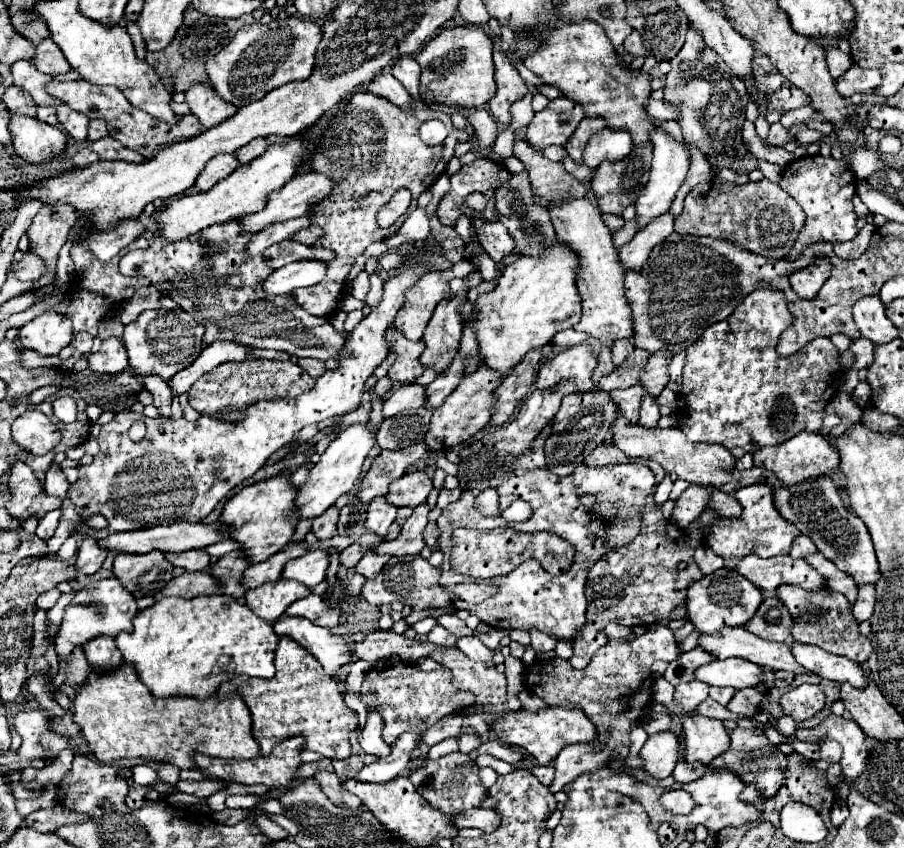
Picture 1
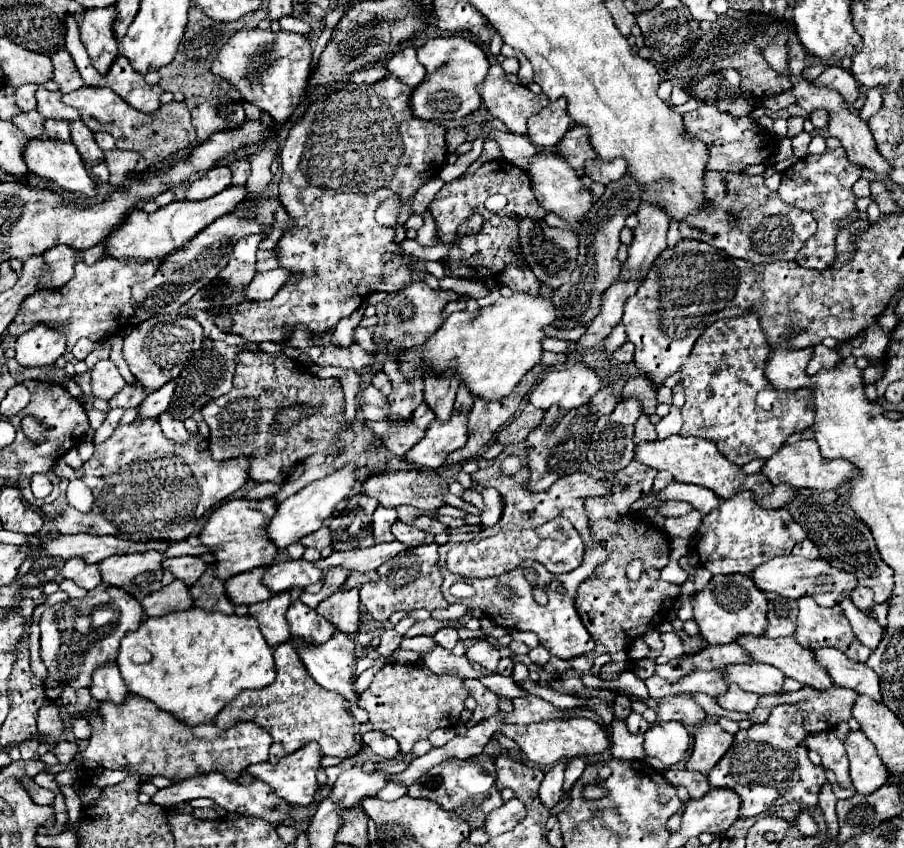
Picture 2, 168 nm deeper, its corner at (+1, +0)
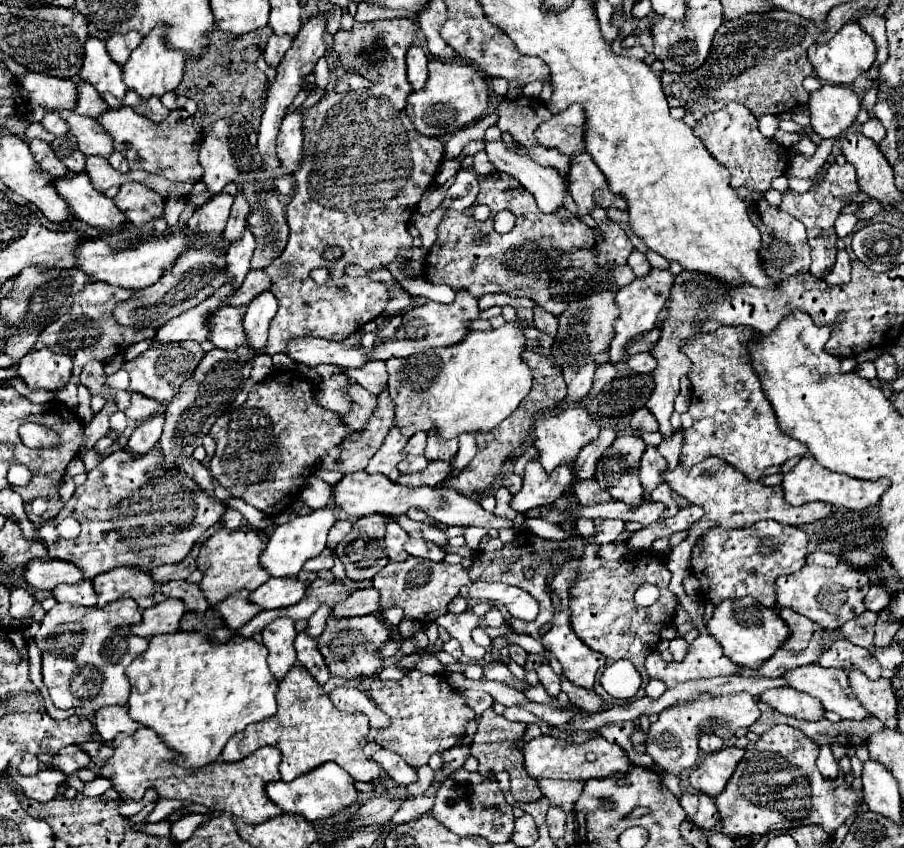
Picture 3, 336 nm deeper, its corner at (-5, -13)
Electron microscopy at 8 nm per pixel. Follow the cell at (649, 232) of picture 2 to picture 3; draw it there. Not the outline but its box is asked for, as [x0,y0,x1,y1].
[610,268,674,364]

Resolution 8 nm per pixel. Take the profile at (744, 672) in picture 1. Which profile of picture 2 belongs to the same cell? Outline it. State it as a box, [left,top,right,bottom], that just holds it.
[722,663,786,695]

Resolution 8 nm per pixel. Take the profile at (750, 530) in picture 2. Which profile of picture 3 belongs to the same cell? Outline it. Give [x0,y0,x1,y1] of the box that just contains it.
[692,520,808,608]

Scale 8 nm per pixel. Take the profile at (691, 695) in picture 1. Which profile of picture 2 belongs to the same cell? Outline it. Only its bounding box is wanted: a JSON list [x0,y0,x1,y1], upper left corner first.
[658,695,708,725]

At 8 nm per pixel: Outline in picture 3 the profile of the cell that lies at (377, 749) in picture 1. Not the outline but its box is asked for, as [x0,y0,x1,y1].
[372,748,416,786]

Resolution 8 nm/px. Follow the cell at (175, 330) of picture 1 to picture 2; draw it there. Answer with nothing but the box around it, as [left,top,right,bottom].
[122,315,204,391]

